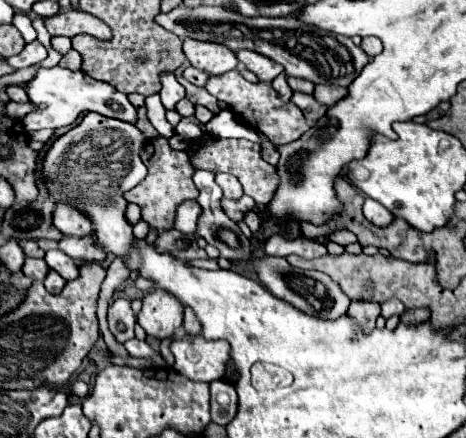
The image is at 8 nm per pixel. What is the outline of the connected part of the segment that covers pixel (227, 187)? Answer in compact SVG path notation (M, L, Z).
M216 174L216 184L222 188L224 198L238 200L238 198L244 194L240 182L238 182L234 176L230 176L230 174Z

